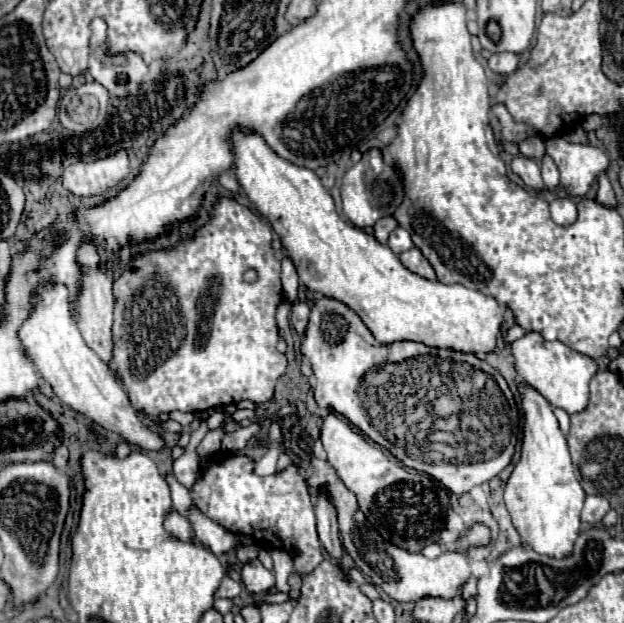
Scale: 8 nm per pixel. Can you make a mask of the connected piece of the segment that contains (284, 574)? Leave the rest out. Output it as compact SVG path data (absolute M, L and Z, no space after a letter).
M269 551L269 555L273 557L273 563L275 563L275 577L277 577L277 587L281 593L289 591L289 585L287 585L287 577L293 573L293 559L285 553L285 551Z

